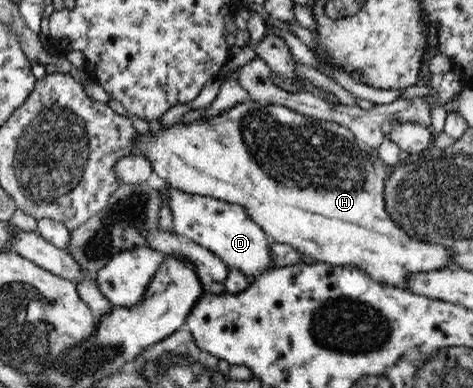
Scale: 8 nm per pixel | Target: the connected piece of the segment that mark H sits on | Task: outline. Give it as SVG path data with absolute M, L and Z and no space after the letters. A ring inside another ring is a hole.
M257 101L241 102L241 104L232 107L229 112L225 112L225 114L221 113L219 116L215 116L215 118L209 118L209 120L199 119L187 123L187 125L183 125L181 121L178 121L170 126L170 128L159 130L159 132L137 133L135 150L132 152L133 154L146 156L150 160L152 172L155 172L159 178L163 178L171 187L181 189L186 193L217 198L218 200L241 206L247 211L247 215L253 219L253 222L256 222L272 241L292 246L299 252L314 258L317 263L325 262L335 266L350 265L359 271L366 272L378 283L399 286L401 288L406 288L406 278L409 275L432 270L456 268L456 264L452 262L454 254L452 254L450 248L427 242L419 242L415 237L411 236L409 231L405 232L391 219L391 215L387 214L387 209L385 209L385 181L381 179L375 167L373 167L371 155L357 144L357 140L351 130L335 121L315 120L282 105L264 105Z

